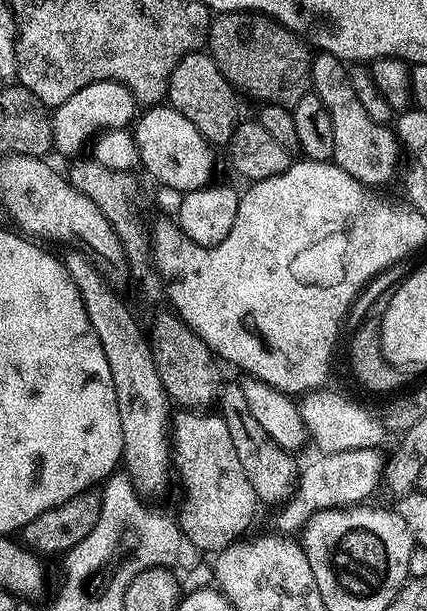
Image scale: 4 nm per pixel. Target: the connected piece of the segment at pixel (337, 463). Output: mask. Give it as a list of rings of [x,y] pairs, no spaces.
[[[357,448],[349,452],[333,452],[332,454],[323,454],[315,458],[307,467],[302,467],[301,473],[297,478],[297,487],[295,493],[291,496],[290,500],[282,507],[283,510],[279,514],[278,529],[283,532],[296,532],[302,531],[307,525],[307,522],[317,512],[322,510],[335,510],[338,506],[357,506],[368,501],[367,498],[374,492],[378,486],[384,481],[384,463],[385,454],[379,448]]]

